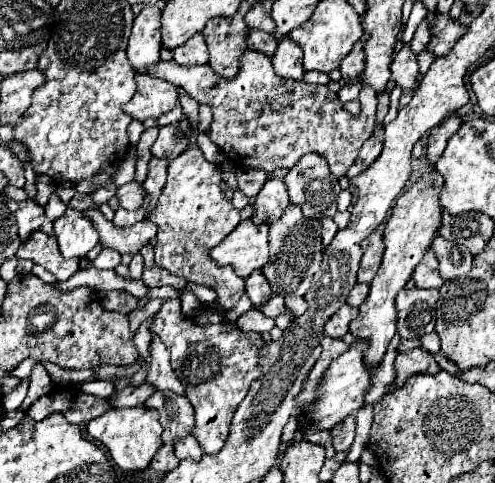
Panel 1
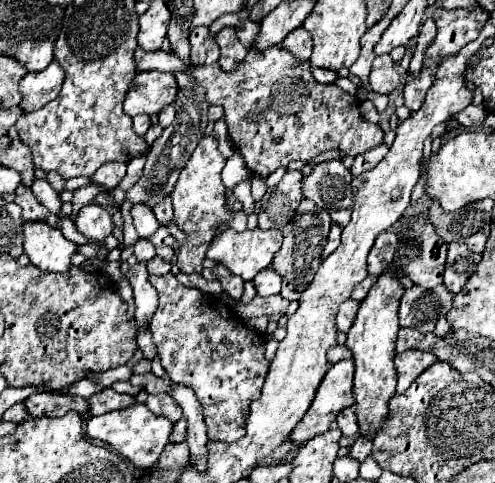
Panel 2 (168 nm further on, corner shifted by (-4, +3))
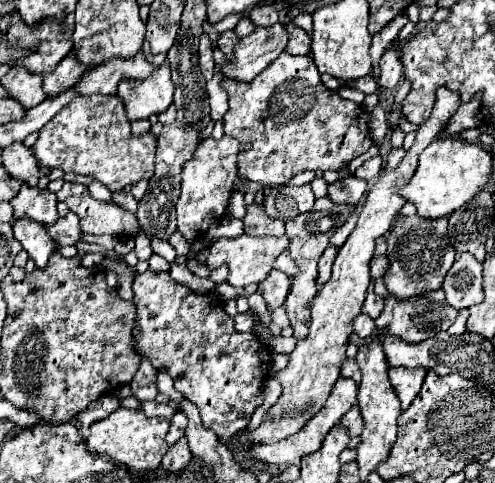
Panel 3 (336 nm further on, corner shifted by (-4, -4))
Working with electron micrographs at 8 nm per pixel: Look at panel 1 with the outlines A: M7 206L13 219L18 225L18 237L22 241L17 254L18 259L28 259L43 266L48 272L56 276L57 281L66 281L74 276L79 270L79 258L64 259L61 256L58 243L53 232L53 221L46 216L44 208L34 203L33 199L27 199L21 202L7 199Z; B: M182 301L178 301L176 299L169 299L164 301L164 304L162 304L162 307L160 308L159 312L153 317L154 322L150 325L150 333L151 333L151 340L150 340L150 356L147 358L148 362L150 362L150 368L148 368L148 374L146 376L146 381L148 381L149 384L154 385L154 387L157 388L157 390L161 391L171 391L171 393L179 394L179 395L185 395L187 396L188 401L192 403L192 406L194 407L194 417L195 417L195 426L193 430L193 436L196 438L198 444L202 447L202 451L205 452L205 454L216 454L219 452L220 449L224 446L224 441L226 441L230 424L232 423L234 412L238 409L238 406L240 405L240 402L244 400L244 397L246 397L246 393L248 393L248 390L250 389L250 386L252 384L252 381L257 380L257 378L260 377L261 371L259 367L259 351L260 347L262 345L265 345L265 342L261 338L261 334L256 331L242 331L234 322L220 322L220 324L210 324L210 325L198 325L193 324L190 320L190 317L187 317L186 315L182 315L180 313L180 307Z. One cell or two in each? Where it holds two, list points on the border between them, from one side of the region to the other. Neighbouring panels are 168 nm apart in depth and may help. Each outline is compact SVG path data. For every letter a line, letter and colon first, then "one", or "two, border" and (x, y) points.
A: two, border (53, 235), (42, 231), (34, 231), (22, 242)
B: two, border (151, 335), (154, 334), (168, 350), (170, 367), (183, 386), (185, 394)

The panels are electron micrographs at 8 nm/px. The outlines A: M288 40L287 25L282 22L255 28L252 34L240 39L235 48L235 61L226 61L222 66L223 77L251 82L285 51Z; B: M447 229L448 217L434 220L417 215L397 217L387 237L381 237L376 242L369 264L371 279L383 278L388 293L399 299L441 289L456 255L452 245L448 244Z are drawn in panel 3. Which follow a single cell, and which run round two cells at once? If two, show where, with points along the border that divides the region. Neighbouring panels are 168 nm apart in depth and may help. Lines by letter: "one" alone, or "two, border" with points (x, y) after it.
A: one
B: two, border (386, 237), (386, 254), (389, 260), (389, 267), (383, 274), (383, 277)

